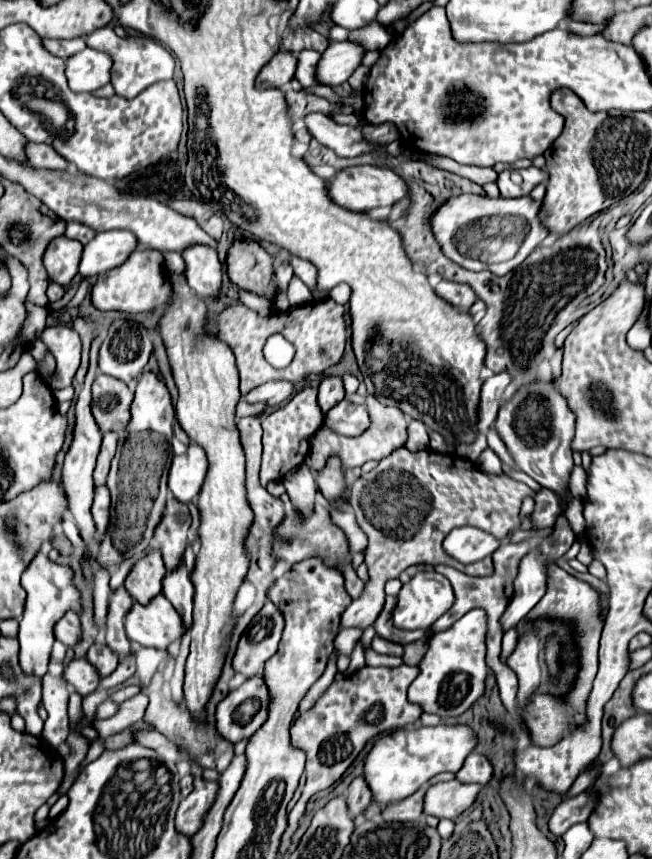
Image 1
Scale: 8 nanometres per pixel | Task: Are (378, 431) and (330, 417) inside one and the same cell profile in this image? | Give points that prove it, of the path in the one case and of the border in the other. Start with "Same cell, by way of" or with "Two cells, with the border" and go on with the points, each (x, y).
Two cells, with the border (321, 428), (329, 428), (332, 432), (340, 434), (340, 436), (356, 437), (363, 435), (371, 426), (369, 413), (364, 405)

